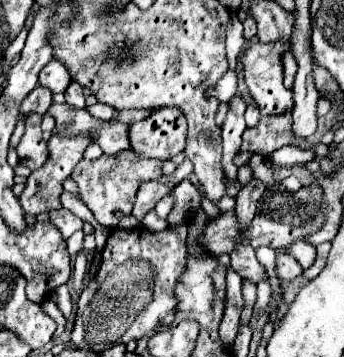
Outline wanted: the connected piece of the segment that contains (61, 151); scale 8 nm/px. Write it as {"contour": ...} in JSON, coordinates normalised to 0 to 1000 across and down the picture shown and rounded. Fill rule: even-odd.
{"contour":[[[151,373],[145,395],[140,395],[140,423],[145,423],[145,440],[140,451],[87,485],[81,507],[76,507],[76,524],[70,535],[58,541],[52,563],[70,585],[76,602],[116,602],[128,591],[151,591],[151,585],[180,585],[174,574],[174,541],[180,541],[180,513],[192,496],[203,496],[209,473],[221,468],[221,457],[238,445],[238,429],[244,417],[262,406],[262,384],[174,384],[174,373]]]}

